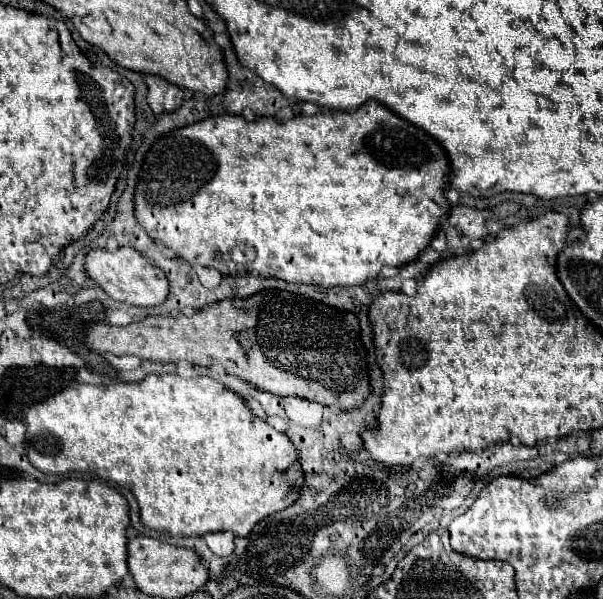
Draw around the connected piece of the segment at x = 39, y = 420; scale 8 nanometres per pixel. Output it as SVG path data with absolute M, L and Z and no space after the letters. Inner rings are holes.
M177 374L148 375L140 382L118 382L116 384L112 384L112 382L113 379L105 376L105 382L97 382L94 385L71 384L67 390L29 408L25 424L27 424L27 444L31 444L29 458L31 458L33 466L37 466L43 472L51 472L51 474L57 474L59 470L63 472L67 466L93 466L93 468L97 466L97 476L100 479L107 479L116 484L129 484L131 492L135 494L137 502L139 502L143 524L165 536L203 536L207 532L219 532L219 530L229 530L235 536L247 536L253 530L253 526L259 524L265 516L289 508L301 496L305 476L303 476L303 468L299 464L297 448L291 444L287 434L277 432L271 424L267 424L265 420L255 416L237 392L225 388L223 384L219 384L217 380L213 380L209 376L197 376L197 378L187 380Z

